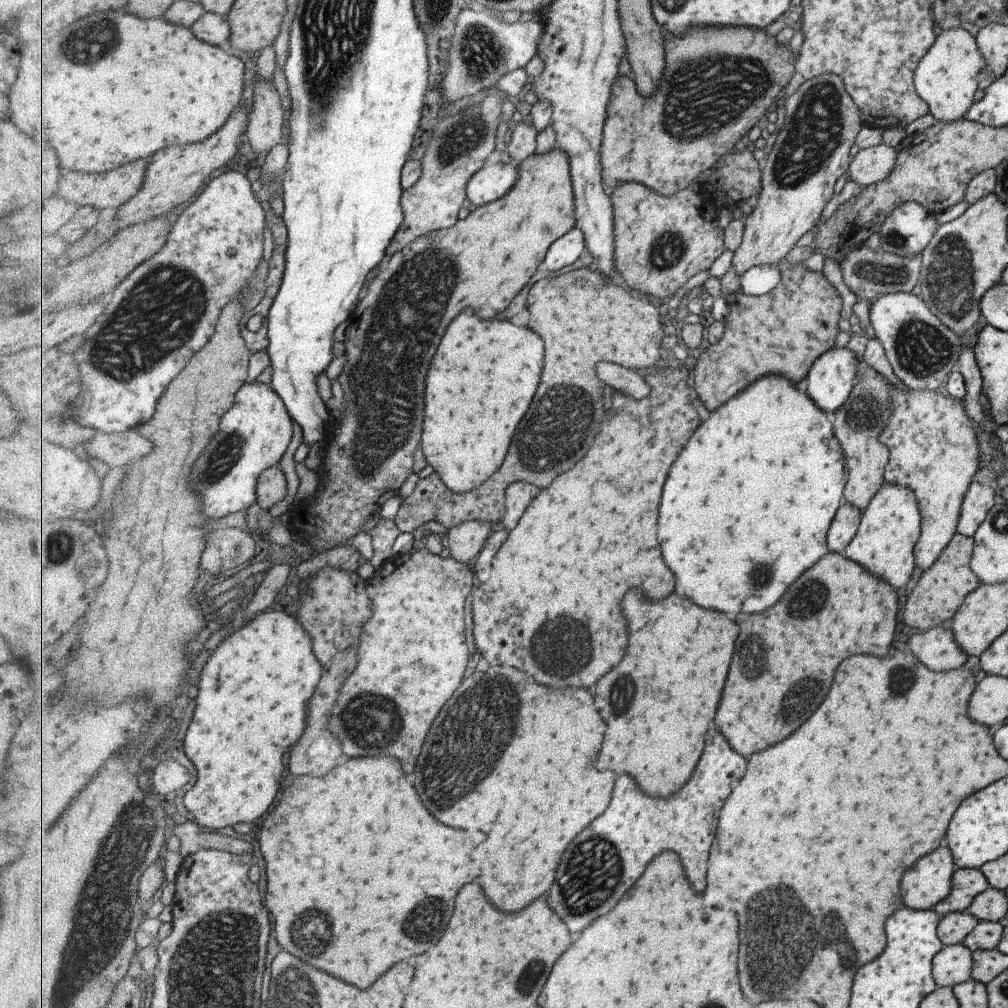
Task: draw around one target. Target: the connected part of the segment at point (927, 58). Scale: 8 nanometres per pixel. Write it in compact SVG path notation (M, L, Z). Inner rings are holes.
M962 29L942 30L919 60L912 75L912 84L935 121L955 123L963 119L965 112L973 105L975 91L982 86L977 84L977 74L984 66L973 37Z

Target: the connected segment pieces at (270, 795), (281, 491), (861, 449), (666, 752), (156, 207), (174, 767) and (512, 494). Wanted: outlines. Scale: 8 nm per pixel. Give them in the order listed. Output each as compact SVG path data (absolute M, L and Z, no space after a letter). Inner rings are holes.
M263 611L261 614L255 615L250 622L239 630L233 633L231 632L217 646L215 652L213 652L208 663L202 670L200 693L196 698L194 715L183 741L184 751L197 770L197 781L192 789L185 793L184 806L193 814L198 825L201 827L205 826L205 828L219 829L227 826L234 828L240 823L257 824L257 820L273 806L273 802L275 802L275 798L279 794L279 786L281 786L281 778L283 778L283 770L285 770L283 758L301 740L301 734L307 728L309 700L313 698L313 694L315 694L315 690L319 686L319 680L321 680L321 674L323 674L323 668L321 666L321 662L315 656L311 636L303 628L303 624L299 624L299 620L295 620L295 617L289 611Z
M280 464L263 472L258 483L259 508L270 510L282 502L288 494L288 479Z
M863 360L858 365L858 376L854 380L854 389L851 391L851 396L847 400L847 404L843 408L838 409L830 417L833 421L834 437L837 438L838 444L843 444L842 452L846 454L847 464L847 485L845 489L845 498L847 505L854 507L863 512L869 505L869 502L874 498L874 495L879 491L879 488L884 484L883 474L886 468L888 458L887 448L884 448L878 441L877 436L881 431L882 420L885 416L889 416L890 403L888 402L888 386L889 382L871 369Z
M631 590L623 602L629 622L629 650L623 664L599 682L595 704L607 722L607 740L603 756L595 770L613 770L615 774L631 774L647 796L671 798L693 776L705 750L709 724L715 720L729 666L739 638L739 626L721 612L699 608L689 598L671 596L657 604L649 604L641 592ZM645 676L651 676L651 688Z
M253 104L251 107L251 110L236 107L231 117L227 120L227 123L209 139L187 145L172 145L168 148L163 148L162 151L158 151L151 157L149 159L148 172L146 173L146 180L144 181L142 190L128 204L119 208L118 221L120 222L120 230L137 225L138 223L141 224L158 217L163 217L167 215L171 209L175 208L175 206L185 204L185 202L193 200L193 196L200 194L206 184L210 182L211 179L209 179L209 176L211 176L215 170L225 168L225 166L237 156L237 152L239 152L239 147L241 145L241 136L249 132Z
M171 756L168 760L160 762L154 768L152 776L151 788L155 794L166 799L171 798L177 790L185 788L185 784L191 780L189 770L174 757Z
M527 482L514 483L506 491L506 516L503 518L502 527L508 533L515 529L517 522L529 508L529 504L537 498L537 494L539 494L539 488L527 484Z

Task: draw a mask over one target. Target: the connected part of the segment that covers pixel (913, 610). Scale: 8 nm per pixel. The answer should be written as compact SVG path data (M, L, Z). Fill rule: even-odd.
M955 532L939 557L930 568L922 572L921 577L913 586L913 590L909 592L905 602L905 612L903 612L905 625L910 629L915 628L916 632L919 632L947 624L951 620L957 608L963 603L965 596L980 586L968 566L971 554L972 538Z

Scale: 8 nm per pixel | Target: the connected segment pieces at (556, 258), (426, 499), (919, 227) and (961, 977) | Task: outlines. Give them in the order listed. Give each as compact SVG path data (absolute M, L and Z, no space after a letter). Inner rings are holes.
M575 228L551 246L547 260L545 260L545 266L551 272L569 268L582 257L586 250L585 234L579 228Z
M437 472L431 474L428 478L420 480L415 490L409 496L403 498L395 519L401 533L413 533L416 530L415 528L419 528L419 526L427 524L427 522L440 523L449 533L453 526L461 525L461 522L467 523L468 521L471 521L471 494L449 492L449 488L445 486ZM449 518L451 518L451 526L449 526Z
M914 201L899 204L877 230L881 238L880 248L899 257L920 256L937 231L938 225L934 215Z
M962 943L946 945L932 959L931 977L938 987L953 987L970 980L972 952Z

